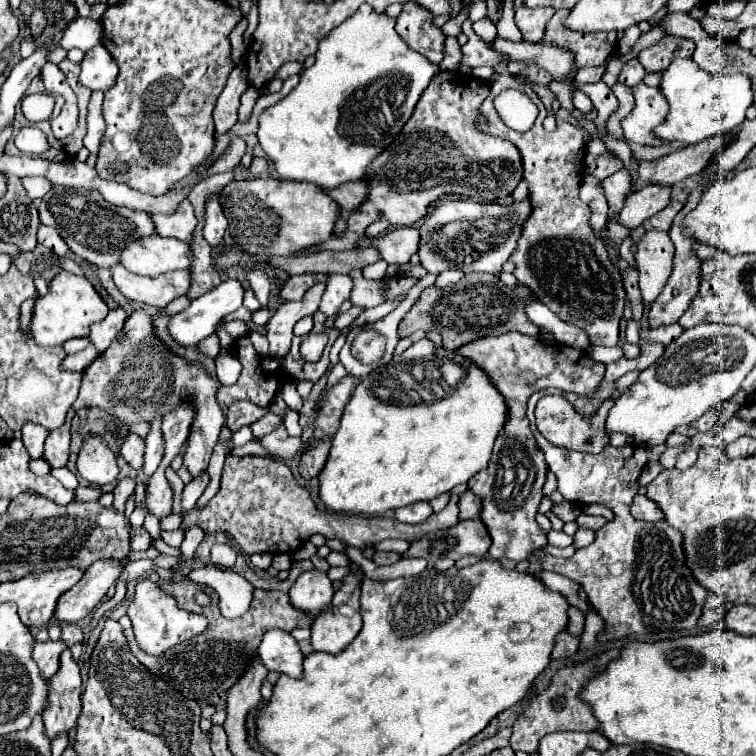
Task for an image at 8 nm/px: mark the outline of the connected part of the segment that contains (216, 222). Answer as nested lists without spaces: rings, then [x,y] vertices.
[[[218,197],[210,199],[210,205],[206,205],[206,225],[204,225],[204,239],[218,249],[224,243],[224,233],[226,233],[228,221],[220,209]]]

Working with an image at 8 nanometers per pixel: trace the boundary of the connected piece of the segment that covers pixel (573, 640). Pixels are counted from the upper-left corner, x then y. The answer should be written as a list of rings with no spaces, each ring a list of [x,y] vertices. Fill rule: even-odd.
[[[568,629],[560,631],[560,635],[556,637],[556,645],[554,645],[552,657],[554,657],[554,659],[560,659],[560,657],[570,657],[572,653],[576,653],[576,651],[578,651],[580,639],[582,639],[582,635],[572,635]]]

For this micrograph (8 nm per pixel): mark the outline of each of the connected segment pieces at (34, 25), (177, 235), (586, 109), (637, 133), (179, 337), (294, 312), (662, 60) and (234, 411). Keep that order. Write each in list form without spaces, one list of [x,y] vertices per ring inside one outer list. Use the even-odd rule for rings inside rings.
[[[34,9],[32,17],[30,17],[30,29],[32,29],[34,37],[38,37],[46,25],[48,25],[48,19],[46,19],[44,11],[42,9]]]
[[[186,199],[176,207],[174,213],[170,213],[170,215],[154,213],[154,215],[150,215],[150,219],[160,237],[174,237],[174,239],[180,239],[186,243],[190,241],[190,233],[194,231],[194,225],[196,225],[194,209]]]
[[[574,91],[574,107],[582,113],[590,113],[594,109],[592,101],[582,93],[582,91]]]
[[[646,83],[634,85],[632,95],[634,109],[620,121],[626,141],[640,145],[658,145],[658,141],[654,141],[650,133],[666,117],[666,99],[662,99],[658,87],[648,87]]]
[[[228,279],[228,281],[222,281],[218,287],[214,287],[210,293],[204,293],[202,297],[196,297],[190,301],[190,305],[172,315],[170,321],[168,321],[168,335],[180,345],[180,347],[190,347],[190,345],[198,345],[202,339],[206,339],[208,335],[216,333],[216,327],[222,323],[222,319],[236,311],[240,305],[242,305],[242,297],[244,297],[244,289],[242,289],[242,283],[240,281],[234,281],[234,279]]]
[[[316,283],[310,287],[300,301],[284,301],[280,309],[270,317],[270,321],[264,325],[266,339],[270,341],[270,357],[286,357],[290,351],[292,341],[292,329],[296,321],[300,321],[306,315],[314,315],[318,309],[320,297],[324,293],[326,283]]]
[[[666,35],[656,45],[640,51],[638,61],[648,73],[662,73],[674,59],[678,57],[692,57],[694,43],[684,37]]]
[[[234,401],[228,405],[228,413],[226,413],[226,423],[232,431],[238,431],[244,425],[250,425],[254,421],[258,421],[260,417],[264,417],[266,409],[248,403],[248,401]]]

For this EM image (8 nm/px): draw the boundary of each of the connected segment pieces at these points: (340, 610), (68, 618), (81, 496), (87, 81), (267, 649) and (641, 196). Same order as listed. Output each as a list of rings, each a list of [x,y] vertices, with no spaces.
[[[350,573],[342,585],[335,591],[330,613],[322,617],[322,621],[312,623],[312,649],[322,651],[322,653],[340,653],[346,649],[352,639],[360,633],[362,627],[362,617],[360,617],[360,605],[358,605],[358,581]]]
[[[100,561],[98,565],[92,565],[72,589],[58,597],[54,619],[60,623],[78,623],[88,617],[90,611],[108,593],[110,585],[120,577],[122,569],[122,563],[110,565]]]
[[[76,487],[74,491],[74,501],[98,501],[100,499],[100,489],[96,487]]]
[[[96,45],[94,49],[86,51],[80,67],[82,67],[80,83],[90,87],[92,91],[110,89],[110,85],[114,85],[118,75],[118,65],[114,63],[104,45]]]
[[[270,629],[266,631],[258,653],[268,667],[268,671],[286,673],[290,677],[302,677],[302,651],[296,643],[296,639],[282,629]]]
[[[646,185],[644,189],[634,191],[626,199],[624,209],[620,211],[620,223],[626,225],[628,229],[642,225],[644,219],[658,213],[662,207],[670,203],[670,193],[672,187],[666,185]]]

